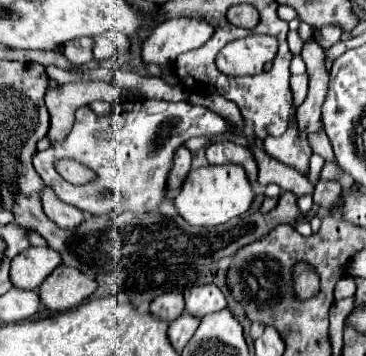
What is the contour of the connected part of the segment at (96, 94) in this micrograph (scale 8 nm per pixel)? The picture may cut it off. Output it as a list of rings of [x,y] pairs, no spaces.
[[[82,81],[48,89],[46,107],[50,113],[50,131],[46,137],[50,139],[50,143],[64,141],[64,137],[72,129],[74,111],[98,99],[114,105],[118,99],[118,89],[108,81]]]

